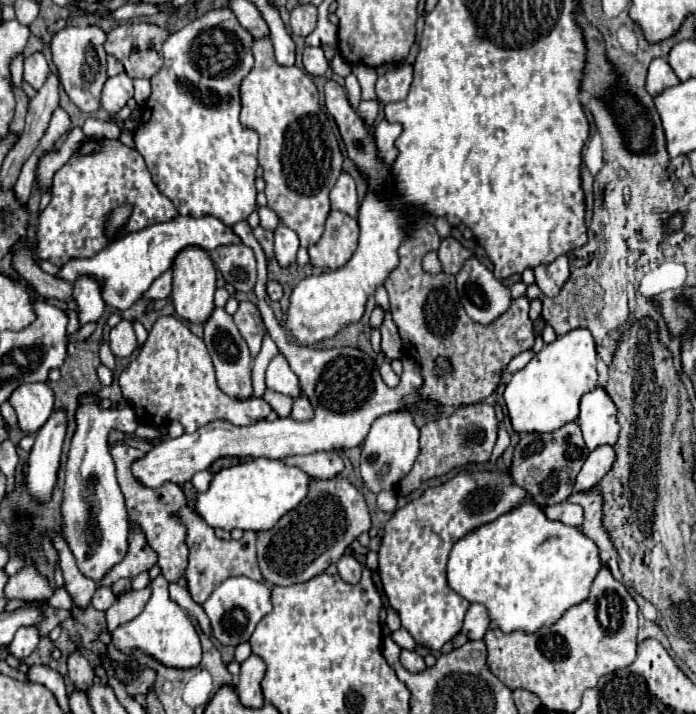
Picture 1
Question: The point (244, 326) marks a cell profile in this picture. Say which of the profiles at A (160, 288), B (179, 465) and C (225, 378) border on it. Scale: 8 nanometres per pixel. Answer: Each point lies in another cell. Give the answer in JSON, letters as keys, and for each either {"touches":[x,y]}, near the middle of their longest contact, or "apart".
{"A":"apart","B":{"touches":[261,317]},"C":{"touches":[242,337]}}

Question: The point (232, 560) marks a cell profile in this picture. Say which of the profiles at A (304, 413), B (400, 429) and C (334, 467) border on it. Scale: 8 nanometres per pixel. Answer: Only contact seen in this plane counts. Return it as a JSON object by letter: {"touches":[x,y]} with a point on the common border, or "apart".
{"A":"apart","B":"apart","C":"apart"}

